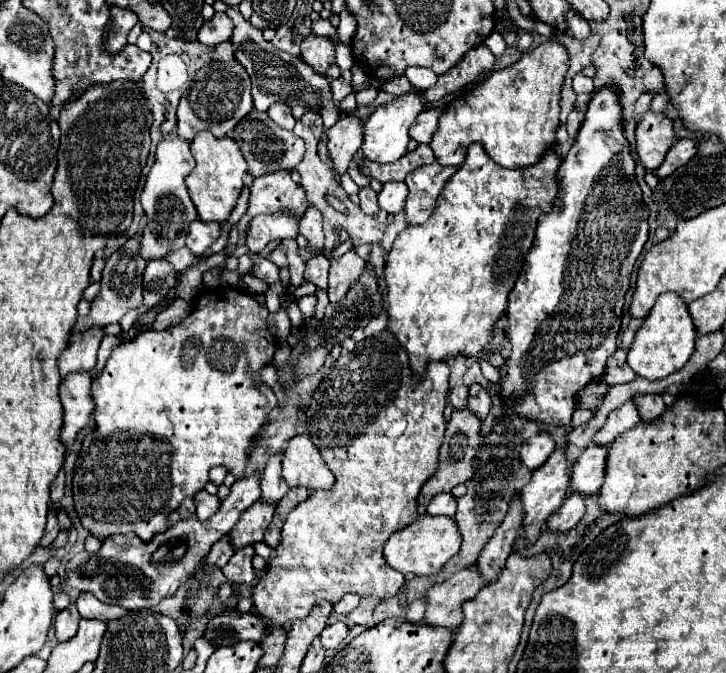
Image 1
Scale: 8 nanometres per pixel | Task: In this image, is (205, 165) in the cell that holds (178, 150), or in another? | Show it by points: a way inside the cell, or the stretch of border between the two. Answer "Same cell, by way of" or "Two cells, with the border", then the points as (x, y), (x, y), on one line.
Two cells, with the border (191, 144), (190, 149), (195, 159), (195, 167), (190, 175), (188, 175), (186, 185), (188, 186), (190, 199), (194, 202), (198, 218)

